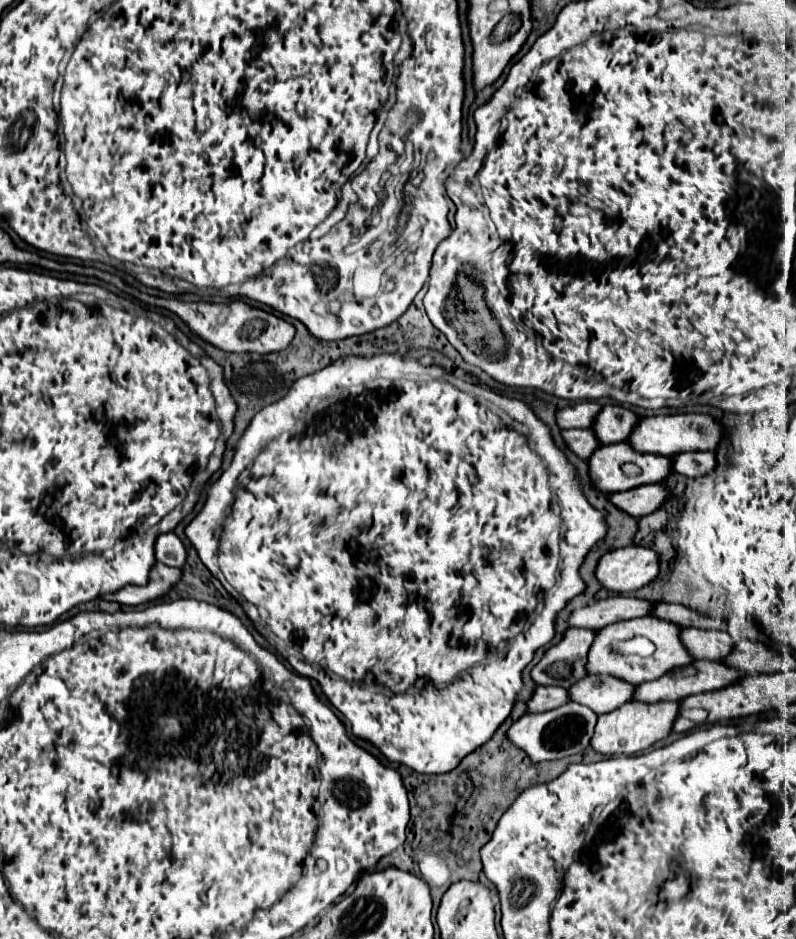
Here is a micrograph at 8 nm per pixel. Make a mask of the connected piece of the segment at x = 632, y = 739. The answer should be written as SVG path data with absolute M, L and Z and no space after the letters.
M630 701L618 707L612 713L600 715L596 723L596 733L592 737L592 747L604 755L634 755L652 747L656 741L666 739L672 733L672 723L678 715L680 701L658 701L658 703L642 703Z

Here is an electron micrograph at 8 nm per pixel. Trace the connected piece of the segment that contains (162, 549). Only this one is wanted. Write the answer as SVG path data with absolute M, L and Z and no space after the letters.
M174 533L158 535L154 547L156 547L154 549L156 561L162 561L162 563L178 567L178 569L186 563L186 549L184 549L182 541Z

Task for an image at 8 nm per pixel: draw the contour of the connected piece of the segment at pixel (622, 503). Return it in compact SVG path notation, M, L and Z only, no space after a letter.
M660 483L640 485L636 489L610 495L610 499L612 499L612 503L616 503L616 507L620 507L622 511L628 511L628 515L632 515L636 519L660 509L668 501L668 497L670 497L668 489Z

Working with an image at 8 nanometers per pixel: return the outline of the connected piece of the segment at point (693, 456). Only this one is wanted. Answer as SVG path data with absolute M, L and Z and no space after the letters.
M698 451L698 453L680 453L674 459L674 471L686 477L702 477L714 471L716 455L712 451Z

